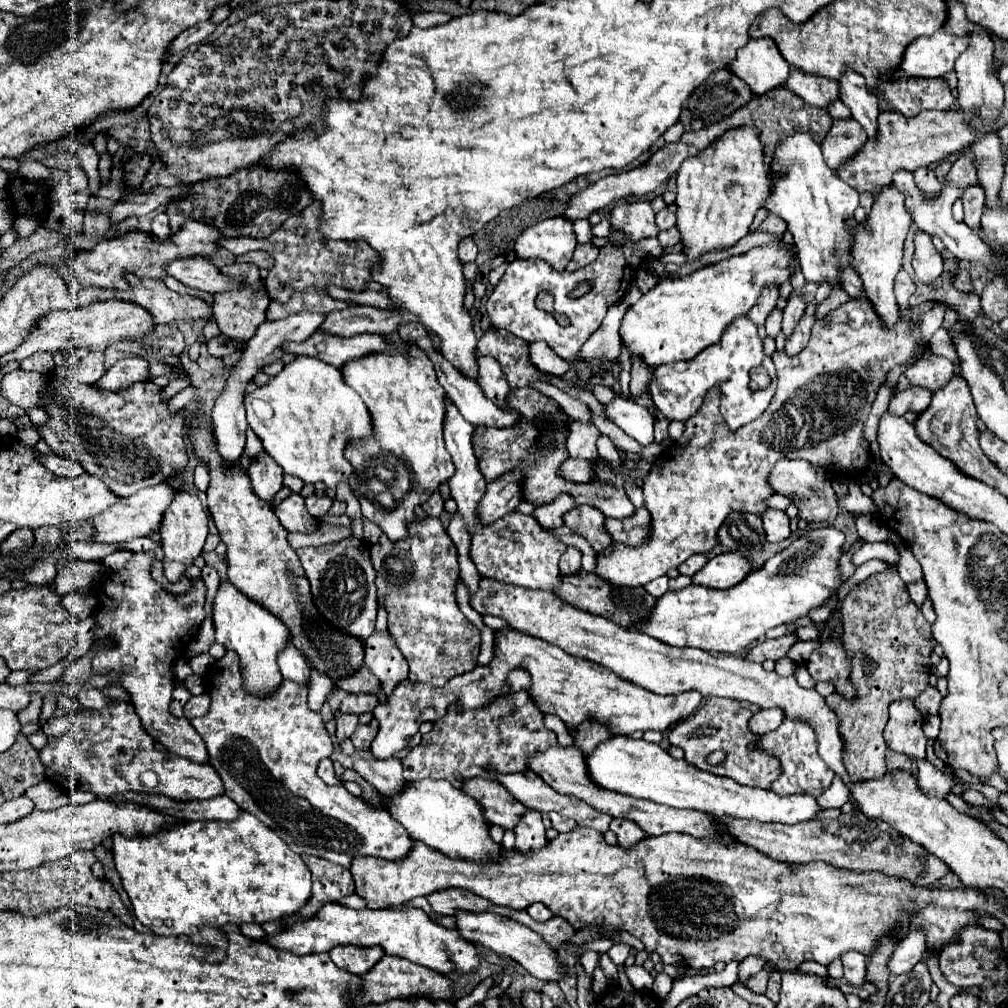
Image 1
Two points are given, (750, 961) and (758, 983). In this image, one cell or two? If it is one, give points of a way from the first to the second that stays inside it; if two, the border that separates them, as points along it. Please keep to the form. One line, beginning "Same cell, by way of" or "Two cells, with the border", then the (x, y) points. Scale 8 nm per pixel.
Two cells, with the border (746, 985), (746, 983), (750, 981), (750, 979), (755, 974), (758, 974), (766, 966), (766, 963)

